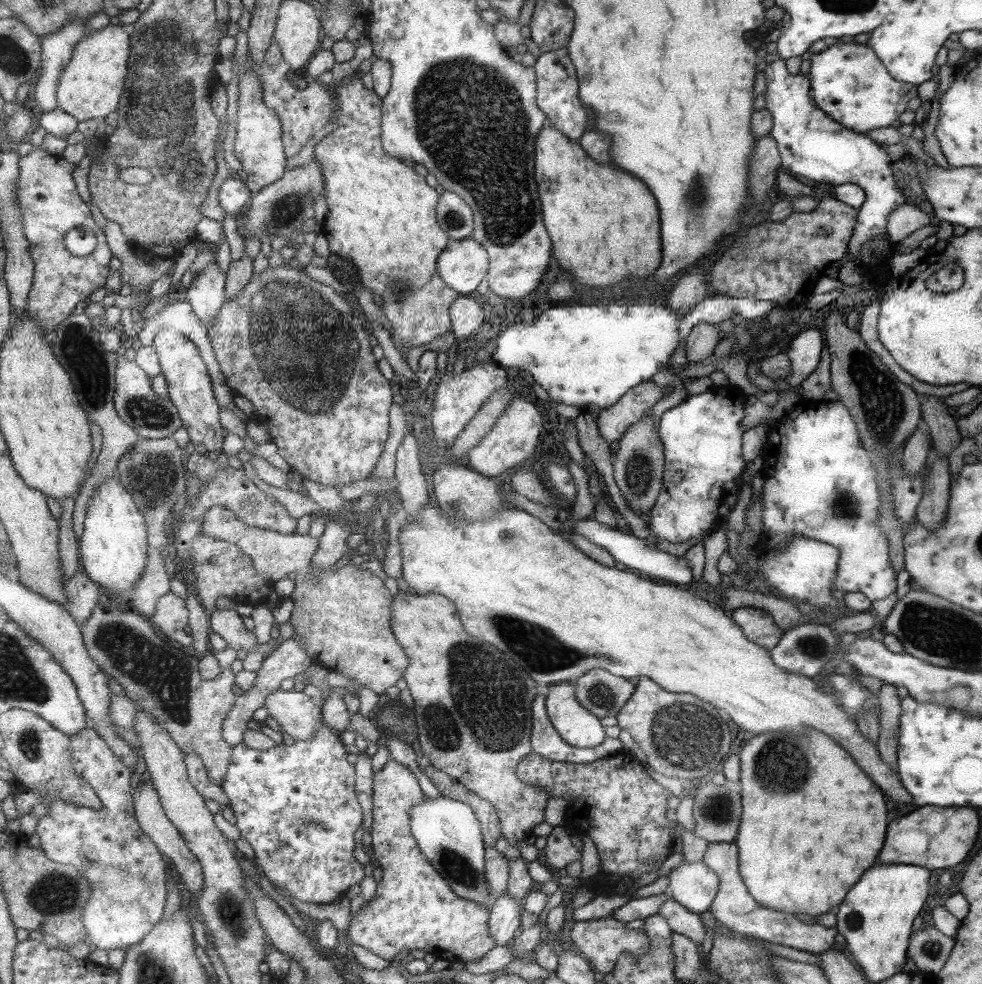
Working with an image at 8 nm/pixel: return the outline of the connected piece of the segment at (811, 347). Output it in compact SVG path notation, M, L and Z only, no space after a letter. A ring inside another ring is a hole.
M806 329L800 332L790 343L786 353L791 364L787 384L797 388L818 365L820 352L824 348L823 340L817 329Z

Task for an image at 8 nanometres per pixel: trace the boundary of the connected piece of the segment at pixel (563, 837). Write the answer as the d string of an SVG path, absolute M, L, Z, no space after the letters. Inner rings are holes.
M563 826L553 827L549 835L545 838L543 852L543 864L551 866L553 869L560 869L575 860L580 860L581 852L569 841L570 835L567 834Z

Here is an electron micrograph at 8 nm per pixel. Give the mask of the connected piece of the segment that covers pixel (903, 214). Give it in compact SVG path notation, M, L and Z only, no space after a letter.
M903 203L889 212L887 236L891 242L899 242L915 229L929 225L929 215L918 207Z

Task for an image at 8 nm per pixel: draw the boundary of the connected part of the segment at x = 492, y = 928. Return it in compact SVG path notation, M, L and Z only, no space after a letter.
M506 892L489 904L489 936L497 946L506 946L514 938L514 930L519 927L521 910L522 902L511 898Z

